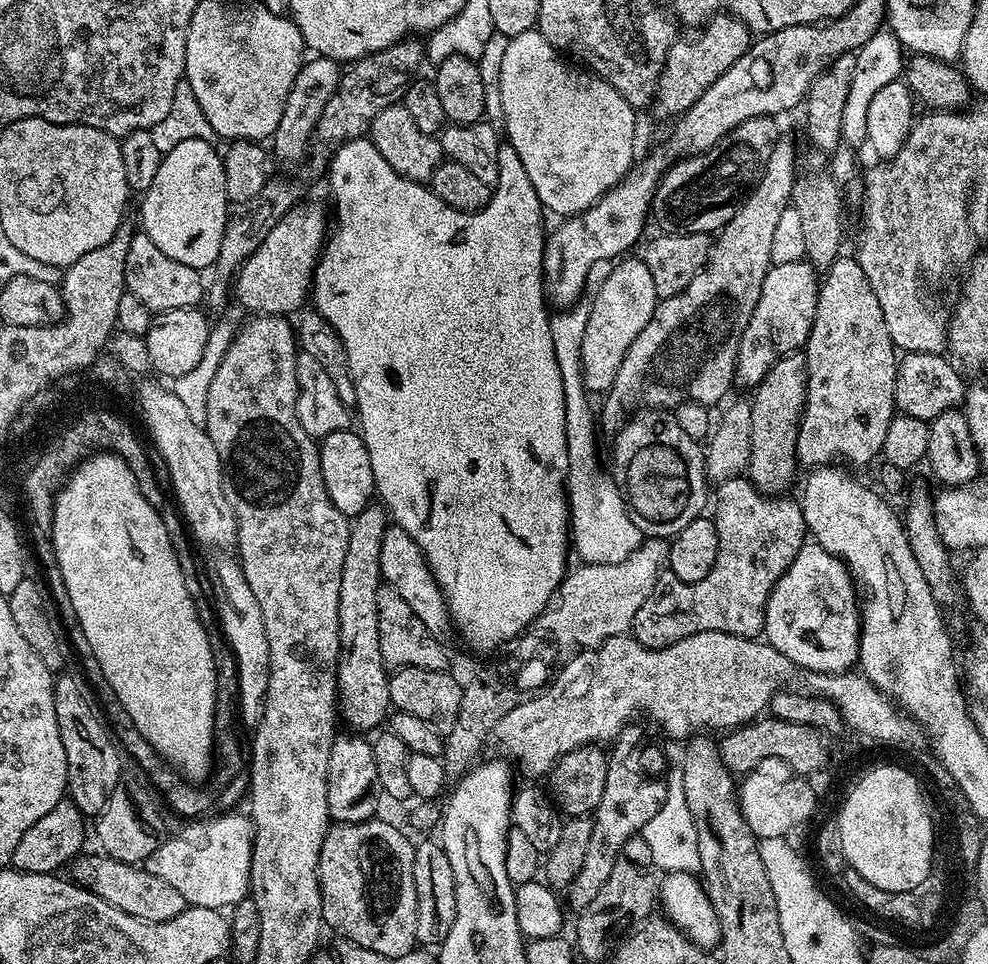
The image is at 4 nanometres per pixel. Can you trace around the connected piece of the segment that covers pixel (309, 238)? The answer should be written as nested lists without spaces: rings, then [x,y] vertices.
[[[297,202],[273,226],[270,234],[262,238],[258,250],[235,273],[235,303],[237,300],[242,307],[249,308],[249,313],[287,317],[288,312],[299,313],[309,303],[312,274],[330,235],[330,216],[324,213],[322,205],[304,203]]]

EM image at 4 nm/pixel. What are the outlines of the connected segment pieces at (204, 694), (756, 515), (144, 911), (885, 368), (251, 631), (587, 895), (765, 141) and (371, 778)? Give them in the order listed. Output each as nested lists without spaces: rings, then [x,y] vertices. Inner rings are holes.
[[[100,450],[81,459],[56,494],[52,530],[54,554],[58,568],[61,570],[66,592],[70,596],[70,603],[74,605],[77,622],[89,642],[91,659],[100,665],[107,682],[110,682],[110,690],[114,690],[126,714],[130,714],[131,727],[136,728],[138,734],[142,734],[142,738],[146,738],[146,742],[150,742],[150,746],[154,746],[158,755],[167,760],[181,776],[192,782],[204,782],[212,764],[214,768],[214,745],[216,743],[216,667],[208,641],[209,629],[199,620],[195,603],[191,600],[189,591],[186,590],[182,570],[179,568],[178,558],[175,557],[174,546],[171,545],[170,535],[163,524],[161,513],[144,497],[136,476],[134,469],[114,452]]]
[[[747,475],[719,481],[714,488],[714,519],[718,530],[718,558],[714,562],[714,570],[710,570],[702,582],[693,584],[682,582],[671,574],[660,575],[654,590],[650,590],[650,598],[646,598],[638,614],[634,614],[631,635],[642,642],[644,648],[665,648],[674,642],[682,642],[682,638],[690,638],[706,630],[749,638],[759,637],[764,630],[764,615],[770,594],[806,542],[808,527],[799,503],[795,499],[784,499],[788,498],[761,492],[753,486]]]
[[[81,854],[71,862],[71,879],[80,887],[93,892],[98,898],[110,902],[110,906],[118,906],[118,910],[134,918],[155,924],[178,918],[178,914],[184,912],[186,905],[182,893],[176,887],[162,882],[162,878],[150,874],[147,867],[118,862],[103,854],[88,855]]]
[[[842,254],[823,273],[820,280],[818,306],[806,345],[808,358],[808,397],[804,414],[800,418],[796,459],[801,465],[823,466],[833,462],[845,465],[868,464],[884,450],[886,430],[890,430],[892,417],[897,415],[896,365],[898,350],[892,345],[886,322],[882,318],[882,306],[870,287],[866,270],[851,255]]]
[[[220,554],[212,564],[212,572],[216,575],[216,584],[228,604],[218,608],[218,628],[223,632],[234,658],[238,662],[238,716],[243,727],[255,729],[264,716],[266,706],[266,690],[270,686],[270,642],[266,638],[266,622],[262,618],[262,610],[258,606],[258,598],[254,598],[254,590],[250,590],[250,582],[246,582],[246,574],[239,563],[232,560],[231,555]]]
[[[636,722],[629,724],[611,745],[606,790],[602,790],[602,802],[598,802],[591,817],[590,847],[582,861],[582,870],[578,870],[574,882],[570,882],[566,889],[566,904],[571,911],[573,908],[573,913],[578,914],[594,902],[598,890],[606,886],[606,878],[610,878],[610,870],[614,870],[614,862],[618,862],[622,846],[632,836],[643,833],[646,822],[654,818],[668,796],[668,788],[652,777],[660,772],[660,760],[656,756],[644,756],[644,732],[638,725]]]
[[[759,116],[742,122],[730,134],[705,152],[677,159],[664,173],[656,193],[652,195],[651,215],[660,223],[661,233],[678,234],[719,233],[734,218],[756,183],[766,170],[766,162],[774,151],[782,132],[777,121],[770,116]]]
[[[344,734],[337,735],[336,741],[332,744],[330,750],[330,766],[328,767],[328,781],[326,782],[326,802],[328,803],[328,815],[337,824],[353,824],[354,822],[362,822],[363,820],[373,819],[377,815],[376,812],[380,808],[380,800],[382,801],[382,793],[380,790],[380,783],[378,782],[378,770],[374,766],[374,750],[371,743],[366,739],[363,740],[363,735],[360,734],[348,734],[352,736],[344,736]]]

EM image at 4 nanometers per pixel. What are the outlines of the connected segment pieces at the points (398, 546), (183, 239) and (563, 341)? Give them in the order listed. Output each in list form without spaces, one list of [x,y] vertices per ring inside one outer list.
[[[395,522],[389,523],[382,538],[380,578],[387,587],[394,589],[410,605],[410,610],[414,610],[418,618],[422,618],[422,626],[426,626],[426,630],[430,630],[432,636],[447,637],[448,628],[450,632],[448,603],[440,592],[434,574],[428,568],[422,550],[414,542],[414,538],[410,538],[410,534],[406,534],[406,530],[402,530],[402,526]]]
[[[190,138],[185,144],[174,146],[174,150],[163,153],[160,158],[160,169],[154,182],[139,197],[139,227],[154,243],[158,250],[170,254],[178,262],[186,262],[193,266],[211,266],[216,261],[216,247],[224,237],[226,215],[226,197],[224,194],[224,162],[218,158],[215,143],[204,143],[198,138]]]
[[[577,302],[570,308],[557,311],[550,319],[550,338],[554,342],[554,358],[558,358],[558,371],[562,373],[562,398],[566,402],[566,495],[570,544],[583,563],[614,565],[625,561],[642,543],[644,536],[629,519],[619,492],[604,485],[598,466],[598,416],[590,404],[591,397],[582,378],[582,342],[586,335],[588,309],[587,303]]]

